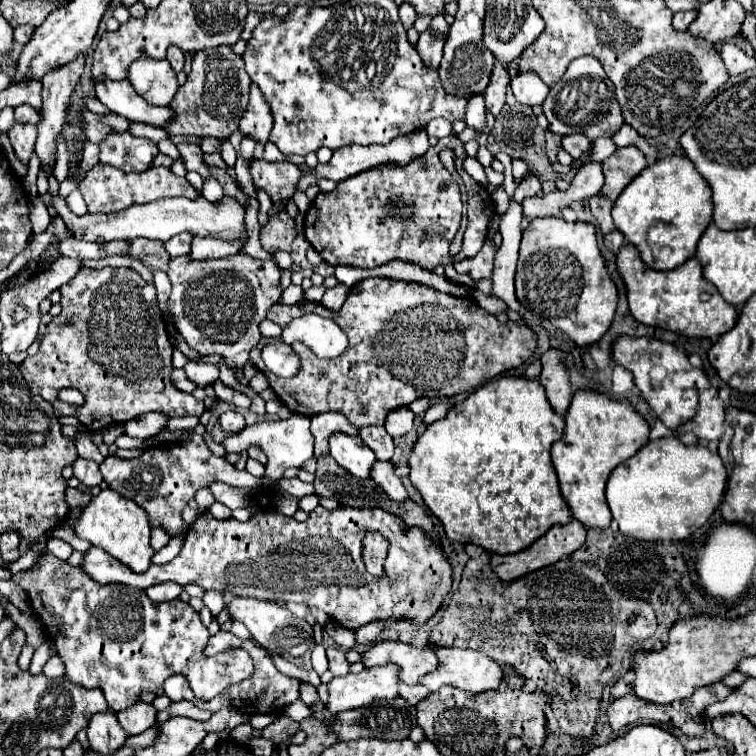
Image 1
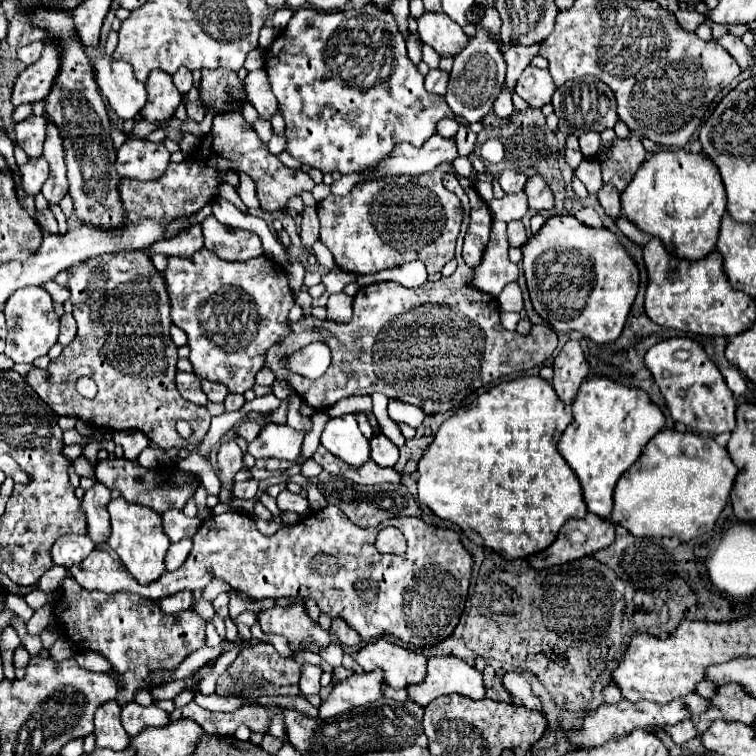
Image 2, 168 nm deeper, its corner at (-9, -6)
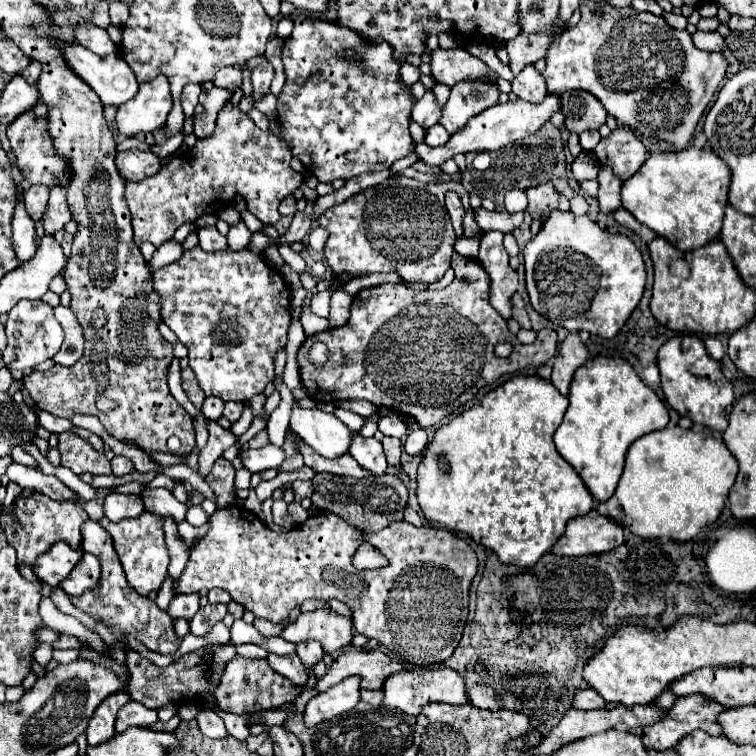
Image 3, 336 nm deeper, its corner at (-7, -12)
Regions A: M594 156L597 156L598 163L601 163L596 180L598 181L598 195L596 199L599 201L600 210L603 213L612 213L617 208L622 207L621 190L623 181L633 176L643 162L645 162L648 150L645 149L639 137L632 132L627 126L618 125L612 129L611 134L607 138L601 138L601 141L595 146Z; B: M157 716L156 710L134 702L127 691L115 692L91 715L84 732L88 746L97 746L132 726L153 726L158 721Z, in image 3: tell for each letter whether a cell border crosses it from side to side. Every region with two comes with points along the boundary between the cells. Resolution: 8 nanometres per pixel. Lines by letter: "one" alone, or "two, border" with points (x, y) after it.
A: two, border (601, 165), (605, 163), (622, 181)
B: two, border (131, 700), (116, 714), (113, 725), (115, 732)

